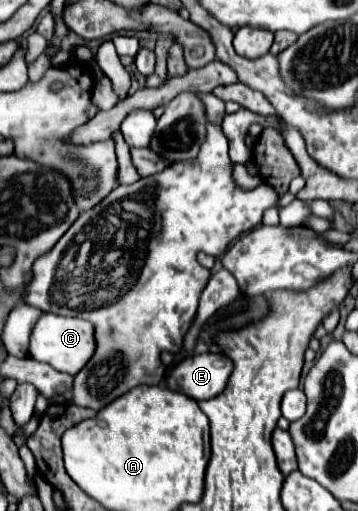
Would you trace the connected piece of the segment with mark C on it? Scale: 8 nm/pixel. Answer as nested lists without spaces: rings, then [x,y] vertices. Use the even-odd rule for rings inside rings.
[[[44,314],[30,334],[30,358],[46,362],[52,368],[76,376],[96,350],[94,326],[82,318],[66,318],[58,314]]]

